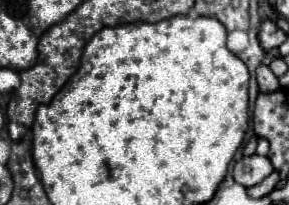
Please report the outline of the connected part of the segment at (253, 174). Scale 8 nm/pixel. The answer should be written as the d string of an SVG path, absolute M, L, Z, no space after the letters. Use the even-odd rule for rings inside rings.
M253 154L253 156L243 156L235 168L233 168L233 176L235 176L235 182L243 184L243 186L255 186L259 184L263 178L267 178L269 174L273 172L273 166L269 162L267 156L259 156L259 154Z

